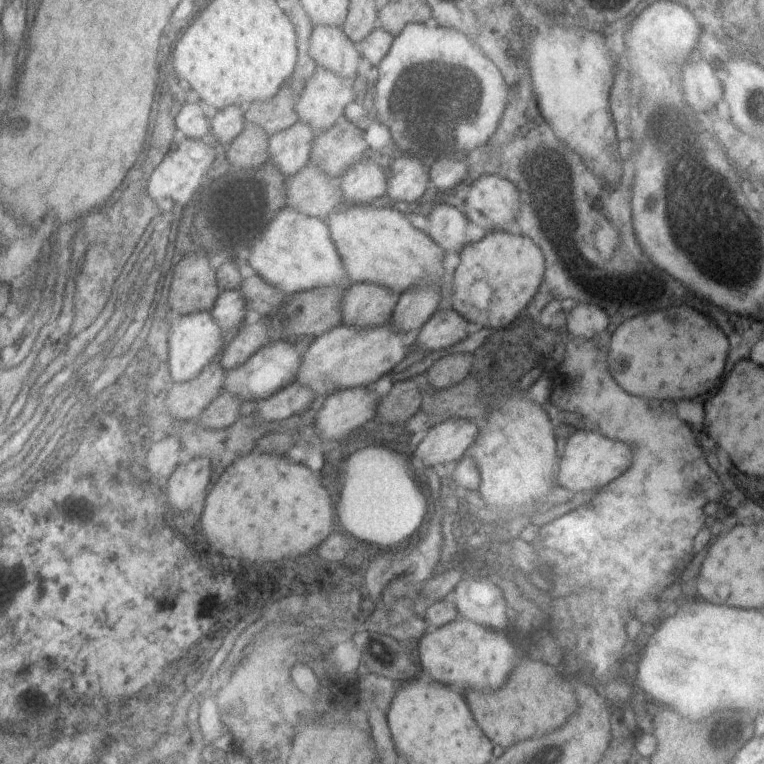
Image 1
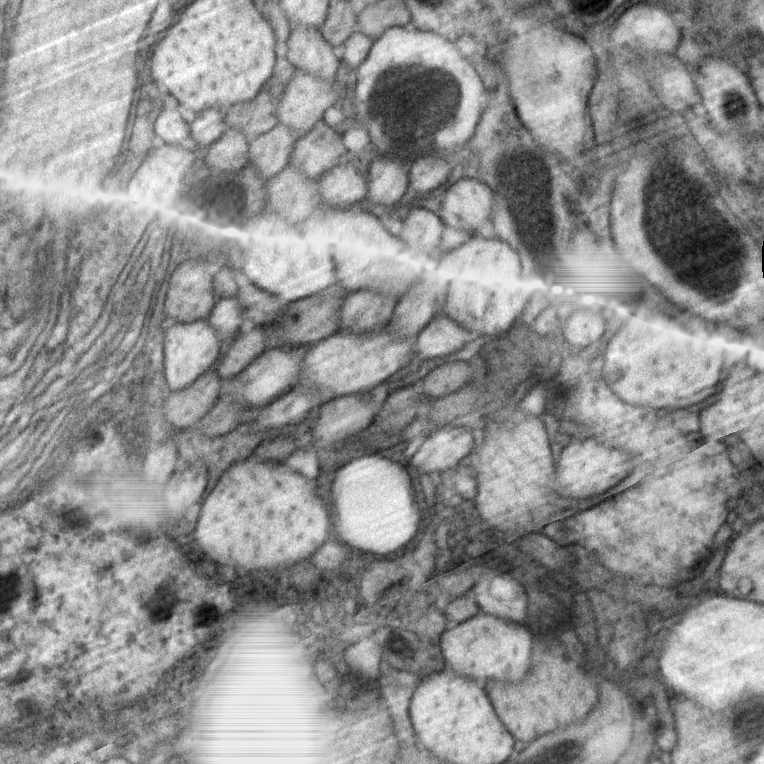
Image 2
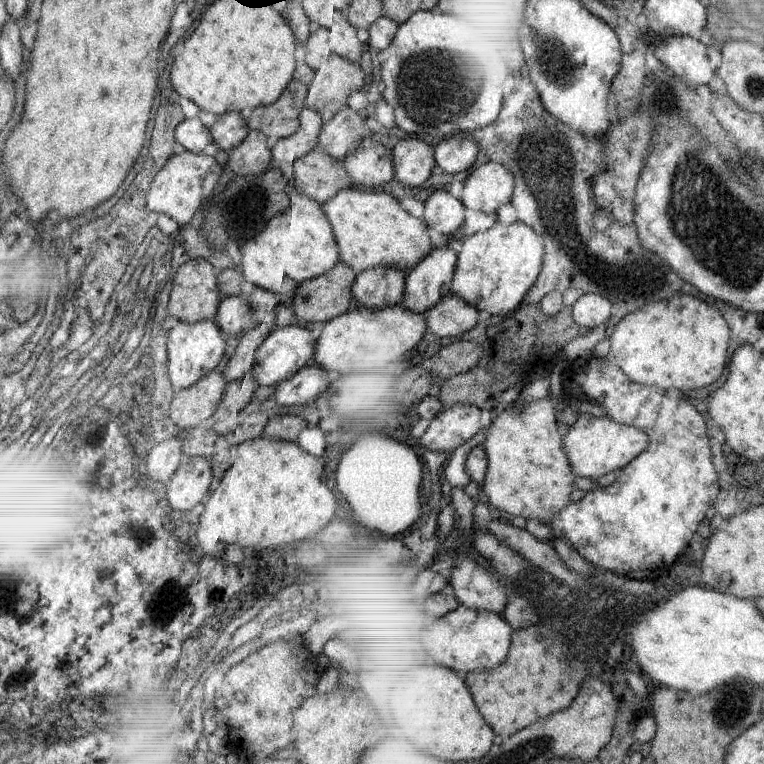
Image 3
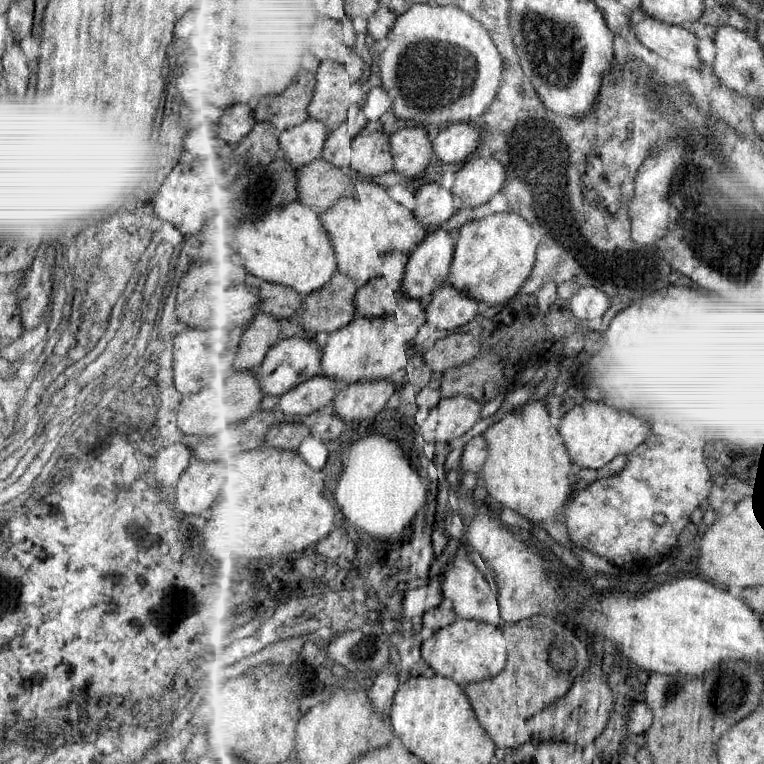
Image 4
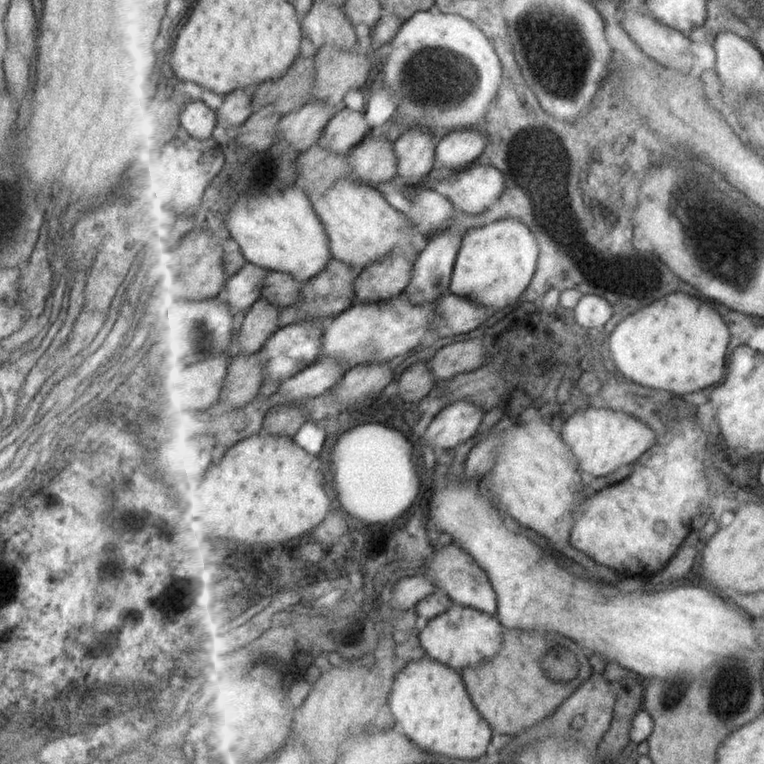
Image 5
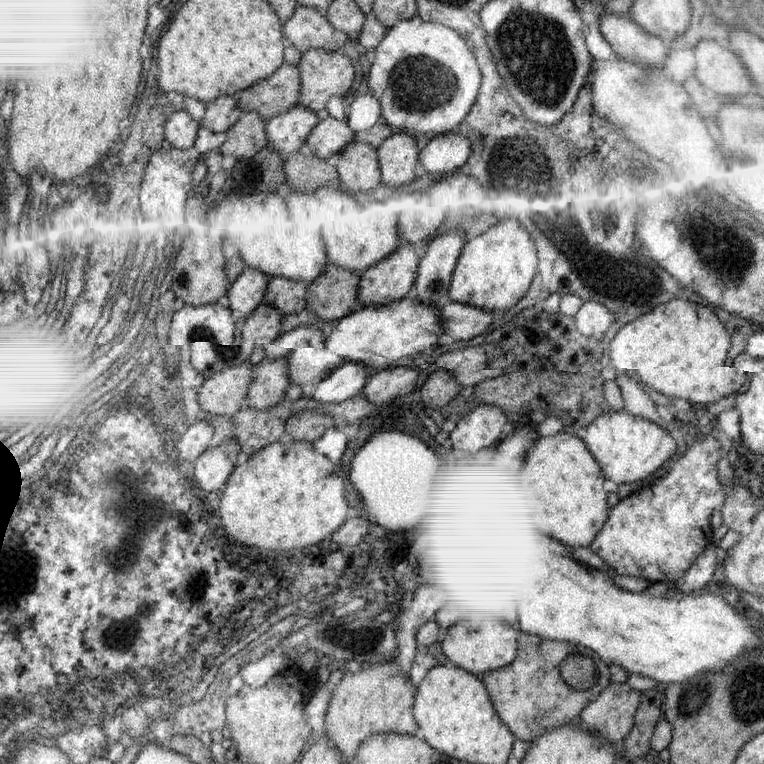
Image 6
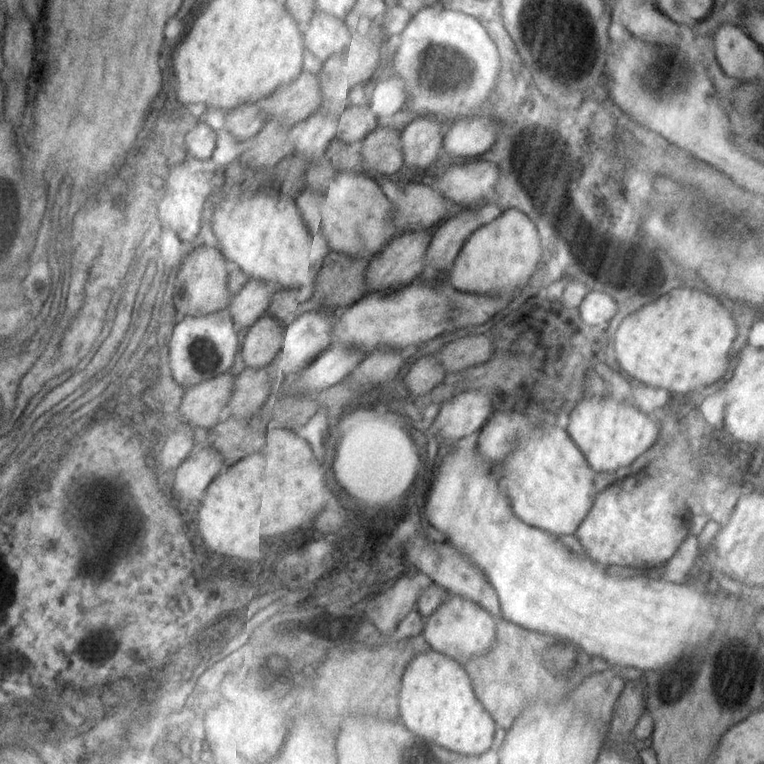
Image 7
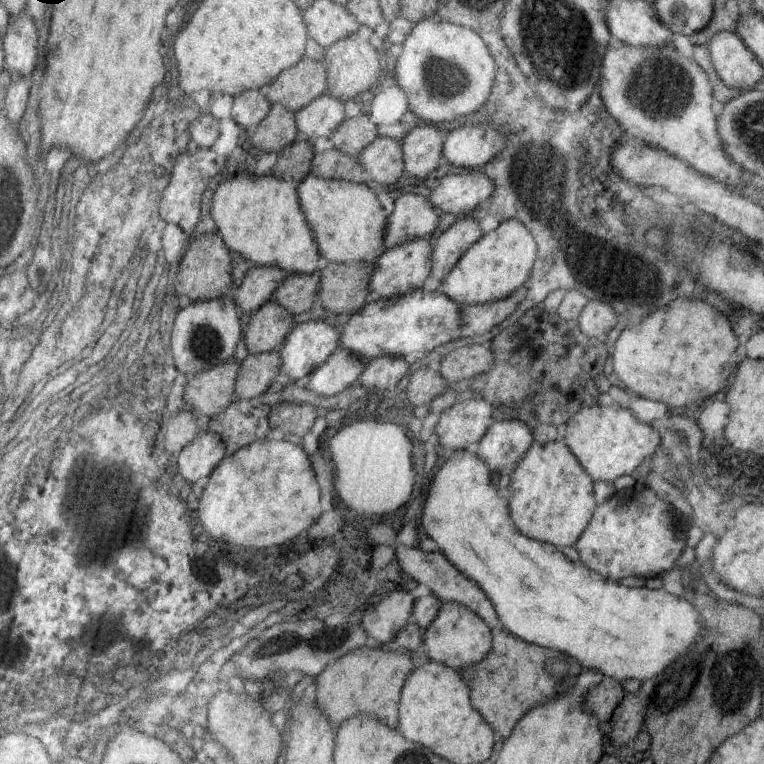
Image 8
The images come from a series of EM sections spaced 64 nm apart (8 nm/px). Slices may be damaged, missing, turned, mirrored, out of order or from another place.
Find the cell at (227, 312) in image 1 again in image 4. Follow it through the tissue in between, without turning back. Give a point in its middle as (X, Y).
(243, 301)

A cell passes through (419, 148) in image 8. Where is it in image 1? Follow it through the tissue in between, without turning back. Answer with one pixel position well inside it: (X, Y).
(405, 180)

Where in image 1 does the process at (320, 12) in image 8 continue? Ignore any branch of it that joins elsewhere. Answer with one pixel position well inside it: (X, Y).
(330, 49)

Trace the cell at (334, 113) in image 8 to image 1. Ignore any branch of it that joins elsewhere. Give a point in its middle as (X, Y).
(289, 151)

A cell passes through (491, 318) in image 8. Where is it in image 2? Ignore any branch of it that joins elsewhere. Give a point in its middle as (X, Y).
(442, 338)

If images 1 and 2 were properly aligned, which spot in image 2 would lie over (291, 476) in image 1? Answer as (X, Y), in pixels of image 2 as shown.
(286, 485)

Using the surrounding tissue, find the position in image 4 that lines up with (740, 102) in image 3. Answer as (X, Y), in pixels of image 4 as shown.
(735, 95)

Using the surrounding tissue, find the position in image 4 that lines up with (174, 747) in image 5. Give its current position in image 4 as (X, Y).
(175, 755)

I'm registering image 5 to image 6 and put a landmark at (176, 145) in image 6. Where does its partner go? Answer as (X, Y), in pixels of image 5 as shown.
(194, 136)

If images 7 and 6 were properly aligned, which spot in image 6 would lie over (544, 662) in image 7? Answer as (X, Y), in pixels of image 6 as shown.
(562, 674)

